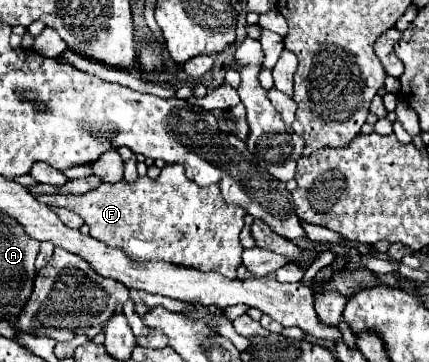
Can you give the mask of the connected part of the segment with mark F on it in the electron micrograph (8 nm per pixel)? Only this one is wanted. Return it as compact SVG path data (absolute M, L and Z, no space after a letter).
M165 165L157 179L139 177L131 185L125 181L101 183L99 189L89 191L85 195L71 195L71 197L41 195L37 197L37 201L79 213L83 221L89 225L91 237L103 241L105 245L123 249L123 253L135 257L135 261L171 261L175 265L193 267L199 271L217 271L229 279L235 279L237 267L241 265L243 247L239 243L239 233L245 225L243 219L247 211L239 209L237 205L227 205L217 185L199 187L195 185L195 181L189 181L183 173L183 165Z

